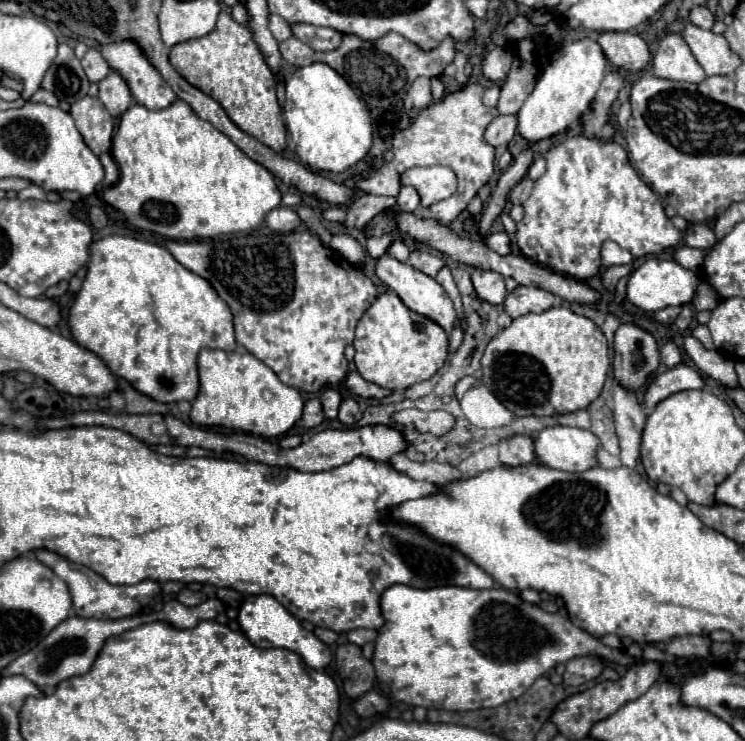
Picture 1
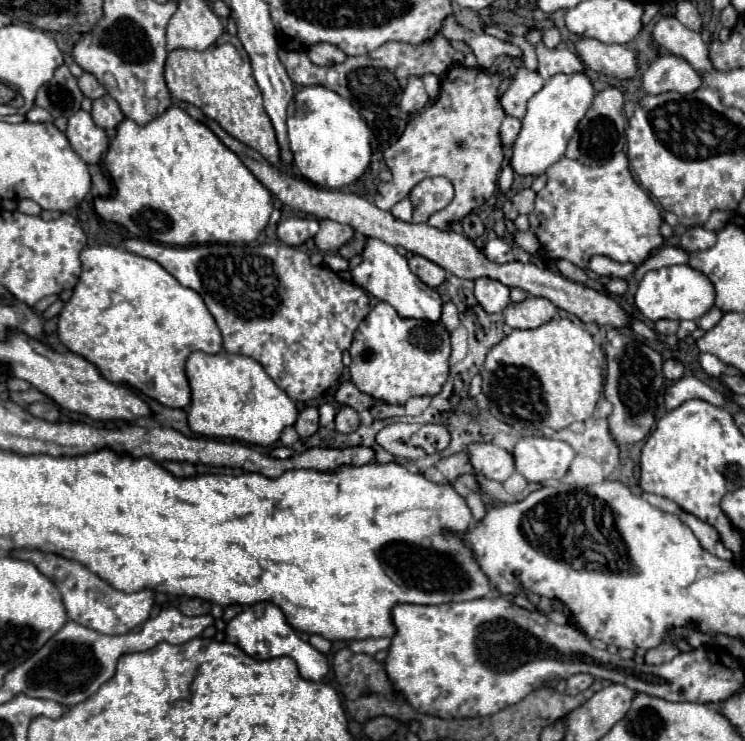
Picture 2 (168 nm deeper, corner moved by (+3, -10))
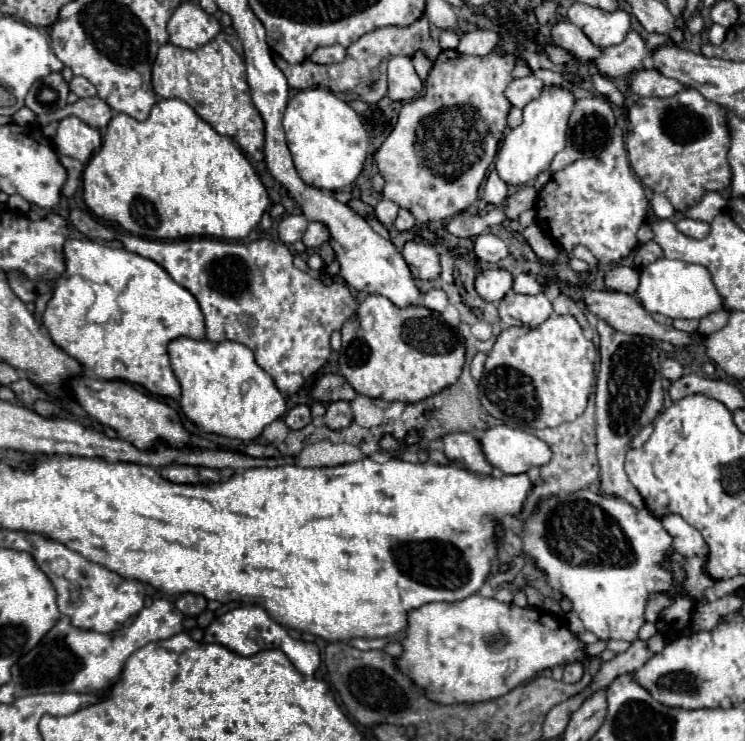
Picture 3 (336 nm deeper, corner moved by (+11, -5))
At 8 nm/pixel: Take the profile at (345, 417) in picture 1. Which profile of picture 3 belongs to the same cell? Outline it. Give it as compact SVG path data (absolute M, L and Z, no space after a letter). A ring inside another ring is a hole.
M340 400L340 402L332 402L324 414L324 422L328 428L332 430L340 430L346 428L352 422L352 408L348 402Z

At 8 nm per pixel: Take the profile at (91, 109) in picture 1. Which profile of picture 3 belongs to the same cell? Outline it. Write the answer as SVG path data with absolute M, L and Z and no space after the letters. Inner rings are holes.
M68 116L60 120L54 144L60 154L76 158L82 164L86 164L92 158L92 154L100 148L102 136L96 128L84 124L80 118Z

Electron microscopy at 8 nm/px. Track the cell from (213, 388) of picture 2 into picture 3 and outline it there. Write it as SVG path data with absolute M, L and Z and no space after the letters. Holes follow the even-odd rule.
M176 338L168 344L168 356L182 386L180 408L204 432L250 442L260 436L264 426L286 414L284 396L256 364L252 350L240 342Z

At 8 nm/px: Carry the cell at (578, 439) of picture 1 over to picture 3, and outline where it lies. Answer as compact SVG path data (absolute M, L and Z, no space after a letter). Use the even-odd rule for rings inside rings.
M490 426L480 436L480 448L486 460L504 474L522 474L530 466L544 466L552 452L536 436L510 426Z

